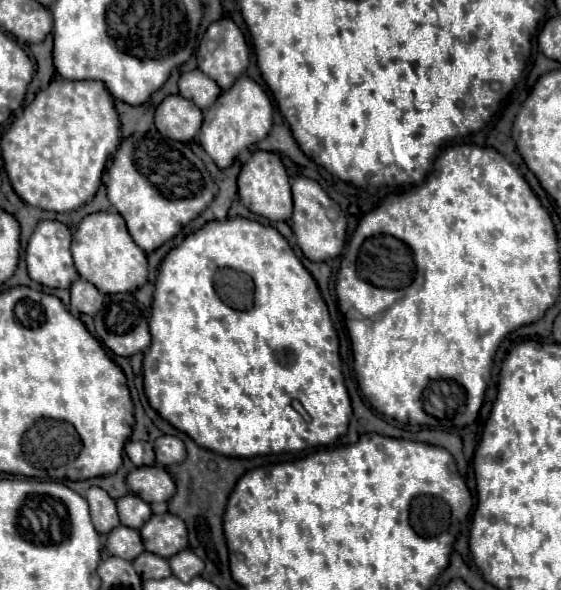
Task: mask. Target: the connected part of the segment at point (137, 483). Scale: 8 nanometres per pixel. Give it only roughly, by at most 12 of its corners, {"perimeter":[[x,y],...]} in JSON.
{"perimeter":[[137,467],[129,489],[143,501],[167,501],[175,483],[163,467]]}

